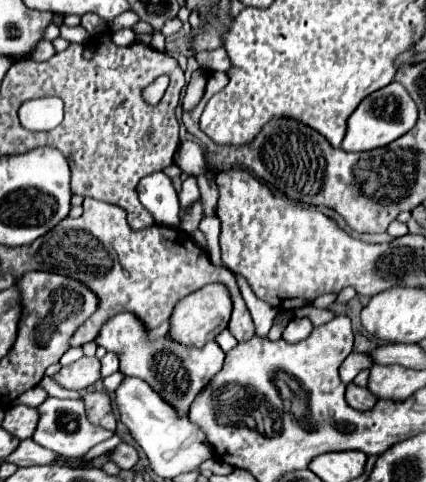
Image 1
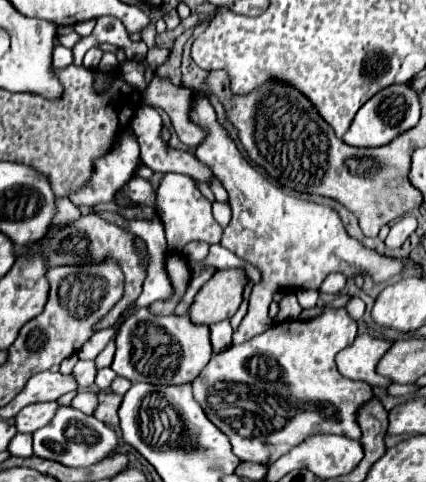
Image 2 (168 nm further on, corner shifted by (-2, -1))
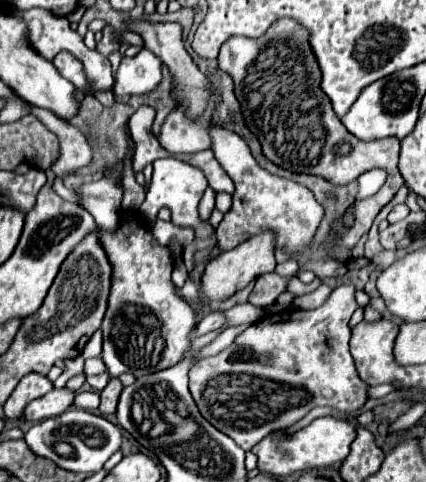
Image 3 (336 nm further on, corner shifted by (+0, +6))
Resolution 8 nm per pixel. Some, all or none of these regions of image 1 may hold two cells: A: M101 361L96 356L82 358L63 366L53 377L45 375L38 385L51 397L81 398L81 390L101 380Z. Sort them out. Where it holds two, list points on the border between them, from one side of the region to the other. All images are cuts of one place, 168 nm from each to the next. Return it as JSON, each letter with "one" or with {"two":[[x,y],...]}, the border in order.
{"A":{"two":[[52,378],[63,386],[80,392]]}}

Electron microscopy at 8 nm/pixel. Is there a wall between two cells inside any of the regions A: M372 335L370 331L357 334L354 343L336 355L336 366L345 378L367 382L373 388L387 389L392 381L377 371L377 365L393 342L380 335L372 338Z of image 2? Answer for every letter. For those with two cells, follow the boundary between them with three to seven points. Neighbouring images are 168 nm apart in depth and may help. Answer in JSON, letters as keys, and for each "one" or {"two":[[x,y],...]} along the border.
{"A":"one"}

